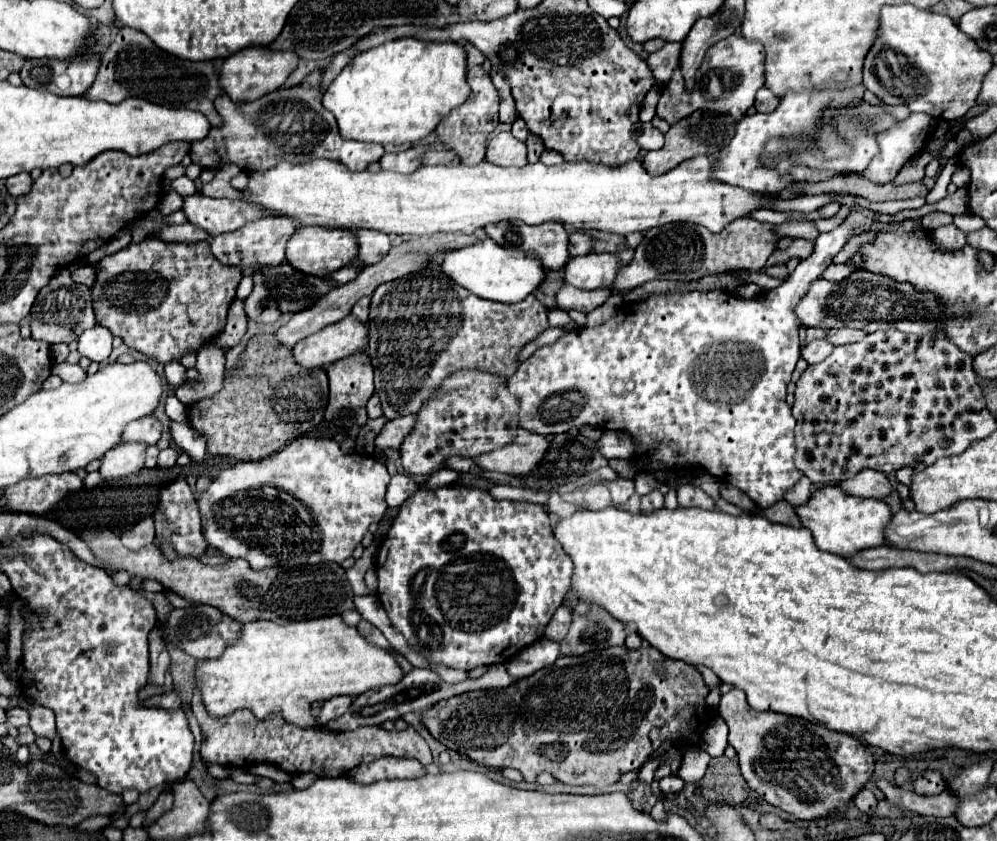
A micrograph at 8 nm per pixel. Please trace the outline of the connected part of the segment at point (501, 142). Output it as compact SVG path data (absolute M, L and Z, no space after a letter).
M499 133L487 145L487 161L503 167L527 165L527 147L511 133Z

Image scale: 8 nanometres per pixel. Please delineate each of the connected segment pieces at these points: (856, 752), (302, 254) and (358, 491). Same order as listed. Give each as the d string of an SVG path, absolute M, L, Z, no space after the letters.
M735 687L721 697L719 713L729 725L729 745L735 747L737 751L739 767L747 785L753 791L757 791L769 805L779 807L781 811L801 821L815 821L831 815L843 815L849 803L853 801L853 797L873 777L875 759L869 753L869 749L853 735L835 733L825 729L823 725L775 711L755 711L747 705L745 693Z
M301 225L287 241L287 263L291 263L291 267L295 267L297 271L315 277L327 277L329 273L349 265L353 257L357 257L357 239L351 231L343 231L343 229Z
M299 437L285 445L281 451L259 459L237 463L223 469L209 489L197 495L199 511L203 519L203 535L211 547L223 555L249 561L253 569L265 567L299 567L315 563L343 563L353 555L353 549L361 543L369 525L379 523L387 503L385 491L389 485L389 473L385 463L375 461L359 453L343 453L333 439Z

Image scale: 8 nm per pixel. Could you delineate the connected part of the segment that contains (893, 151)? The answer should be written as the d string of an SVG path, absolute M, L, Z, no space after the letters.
M911 113L907 119L897 123L893 129L881 133L879 141L879 155L871 161L869 169L863 173L873 183L887 183L893 181L899 169L925 151L925 145L931 139L929 133L931 117L925 113Z

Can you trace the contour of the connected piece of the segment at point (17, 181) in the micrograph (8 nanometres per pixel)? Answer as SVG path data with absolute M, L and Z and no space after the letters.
M17 173L13 177L9 177L7 181L7 187L9 187L9 193L13 197L21 197L21 195L27 195L31 191L31 185L33 185L33 179L29 173Z

